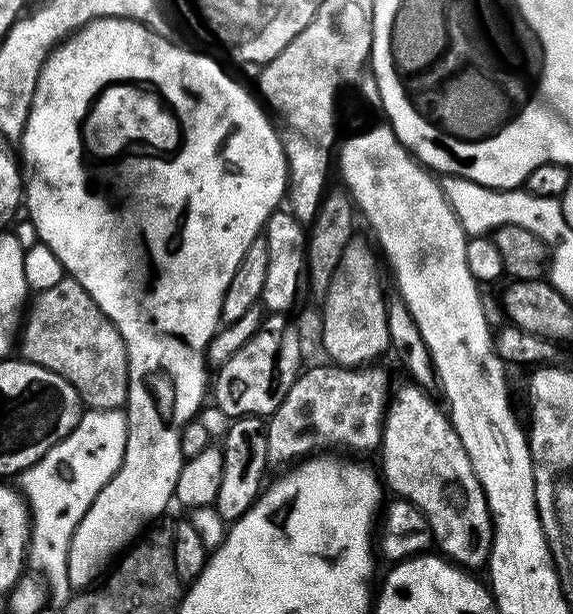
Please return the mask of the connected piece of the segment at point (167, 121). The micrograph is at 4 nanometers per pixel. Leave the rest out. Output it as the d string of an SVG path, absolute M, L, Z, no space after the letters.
M98 18L71 34L61 46L51 50L50 57L42 65L36 92L32 96L20 143L20 162L24 167L24 210L30 213L27 214L28 220L36 228L38 241L56 252L56 260L60 260L63 271L75 278L84 292L88 292L88 296L92 296L92 300L96 300L99 308L110 317L126 341L126 355L130 361L128 396L124 407L126 447L122 449L122 467L116 476L112 476L112 480L108 480L108 484L104 484L96 500L92 500L91 507L85 512L84 520L80 520L70 541L68 580L74 588L89 587L147 529L148 524L161 519L158 517L165 512L166 505L172 502L176 480L184 461L183 429L197 419L194 417L202 401L208 398L206 347L220 326L224 292L248 244L260 237L266 221L283 205L286 196L286 157L282 138L271 115L264 109L263 103L253 93L250 95L217 61L221 62L209 53L162 38L150 27L142 22L133 22L131 18Z

